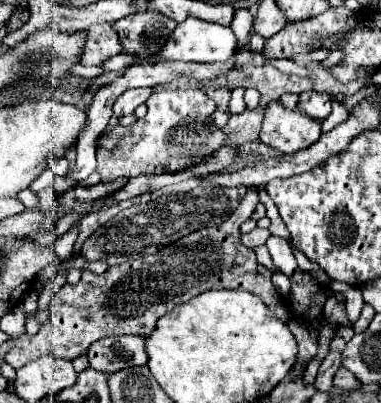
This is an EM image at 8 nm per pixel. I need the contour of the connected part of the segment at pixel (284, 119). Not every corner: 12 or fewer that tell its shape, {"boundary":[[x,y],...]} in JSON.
{"boundary":[[271,106],[259,140],[283,154],[309,148],[321,124]]}

